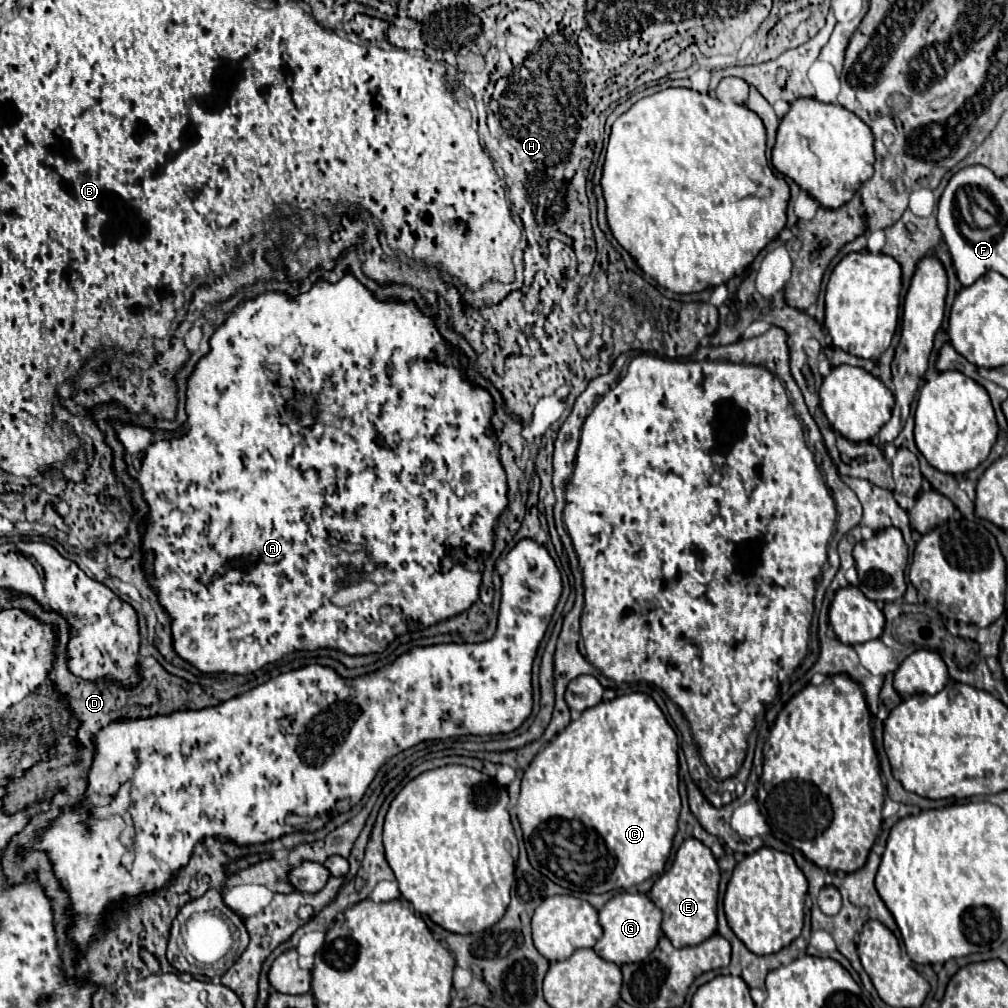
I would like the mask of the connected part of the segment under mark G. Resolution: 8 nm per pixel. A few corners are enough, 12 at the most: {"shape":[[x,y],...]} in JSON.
{"shape":[[644,893],[600,909],[594,951],[616,965],[644,961],[662,937],[662,911]]}

